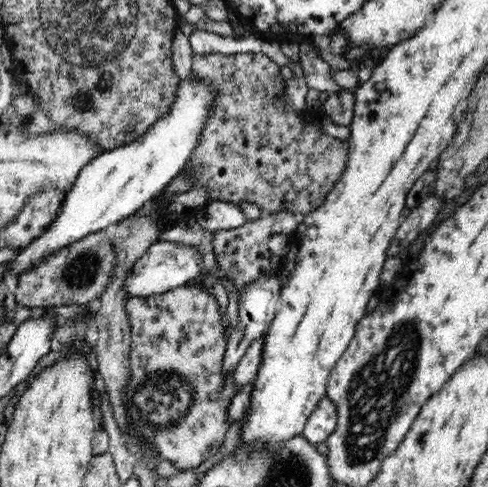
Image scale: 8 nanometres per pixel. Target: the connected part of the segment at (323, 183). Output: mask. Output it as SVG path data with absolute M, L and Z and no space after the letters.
M260 53L228 56L194 54L192 63L190 77L198 77L219 92L217 110L210 113L199 148L196 148L187 163L194 167L202 165L196 187L208 188L211 199L234 204L246 200L257 204L262 212L267 214L285 210L298 218L303 218L316 210L344 172L349 150L348 142L321 134L318 131L317 111L306 110L304 116L298 118L289 99L284 99L286 80L278 70L279 65L269 56Z

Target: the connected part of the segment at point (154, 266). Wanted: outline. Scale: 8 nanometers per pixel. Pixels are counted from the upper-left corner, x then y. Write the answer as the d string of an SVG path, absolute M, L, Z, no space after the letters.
M161 241L148 248L144 256L140 256L126 280L129 296L155 295L169 291L171 288L190 283L202 272L204 256L198 247L183 243Z

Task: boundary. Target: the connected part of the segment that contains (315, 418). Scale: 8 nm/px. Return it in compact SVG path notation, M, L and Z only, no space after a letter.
M327 394L324 395L316 408L308 416L303 428L303 435L312 444L320 444L326 442L328 436L336 430L338 424L338 414L336 403L332 402L332 398Z

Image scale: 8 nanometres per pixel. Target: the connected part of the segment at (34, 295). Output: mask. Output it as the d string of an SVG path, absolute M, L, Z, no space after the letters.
M104 231L84 235L84 238L74 243L67 244L51 255L45 256L31 267L19 272L14 288L15 299L21 306L55 307L67 304L87 304L98 298L109 283L109 276L115 259L113 245Z

